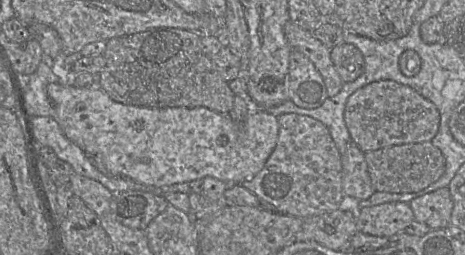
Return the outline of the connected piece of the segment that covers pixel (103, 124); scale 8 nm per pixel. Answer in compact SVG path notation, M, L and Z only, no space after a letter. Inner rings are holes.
M50 83L46 91L55 109L55 120L64 135L84 151L100 172L107 176L129 178L148 186L165 187L207 176L228 184L241 184L264 167L278 140L278 117L264 109L253 109L244 122L238 123L229 114L207 107L151 108L125 105L114 101L94 84L91 87L76 87Z

